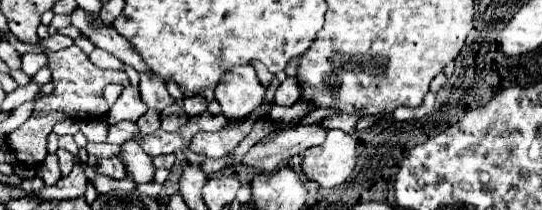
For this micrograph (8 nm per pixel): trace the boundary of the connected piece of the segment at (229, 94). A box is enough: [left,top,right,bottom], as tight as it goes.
[215,65,265,119]

